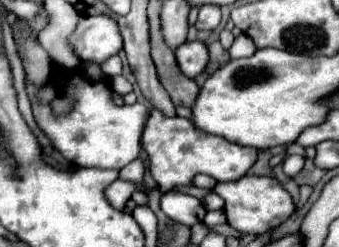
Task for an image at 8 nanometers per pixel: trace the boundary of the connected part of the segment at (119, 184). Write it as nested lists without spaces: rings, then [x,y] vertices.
[[[118,179],[118,181],[114,181],[112,185],[106,187],[104,195],[106,195],[106,199],[110,201],[110,205],[112,205],[114,209],[124,211],[126,201],[130,199],[130,195],[132,195],[134,191],[148,192],[148,188],[146,186],[142,187],[142,185],[132,185],[132,183],[126,183],[126,181],[120,181],[120,179]]]

